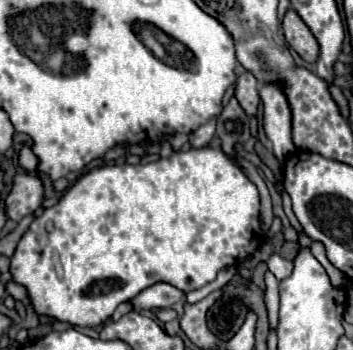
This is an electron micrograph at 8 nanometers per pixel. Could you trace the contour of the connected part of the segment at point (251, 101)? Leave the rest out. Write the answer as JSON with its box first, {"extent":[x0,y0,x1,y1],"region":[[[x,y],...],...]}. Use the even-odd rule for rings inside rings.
{"extent":[234,72,258,116],"region":[[[244,72],[236,78],[236,88],[234,88],[234,96],[238,100],[238,104],[242,106],[242,110],[248,116],[256,114],[258,108],[258,82],[254,80],[254,76],[250,76],[250,72]]]}

